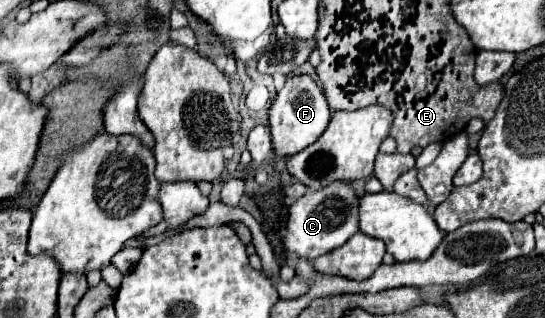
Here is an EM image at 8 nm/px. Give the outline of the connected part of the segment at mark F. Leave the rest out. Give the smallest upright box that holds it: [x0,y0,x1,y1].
[270,74,332,158]

